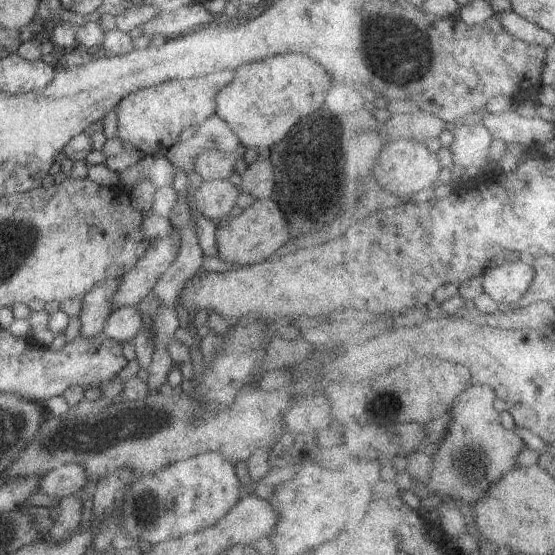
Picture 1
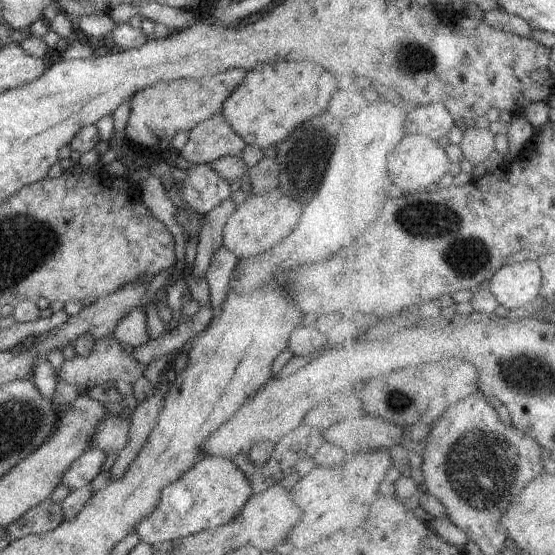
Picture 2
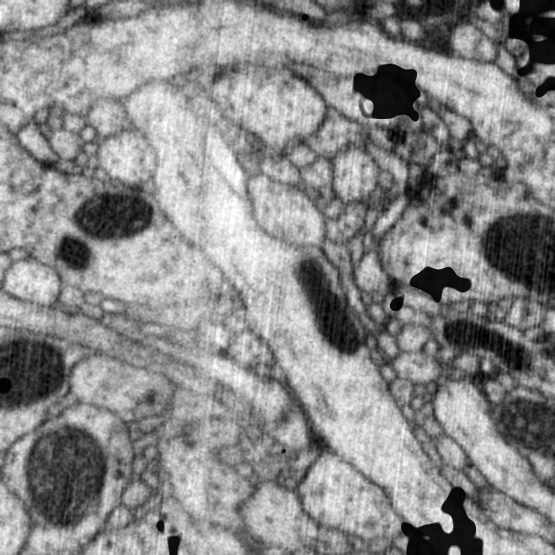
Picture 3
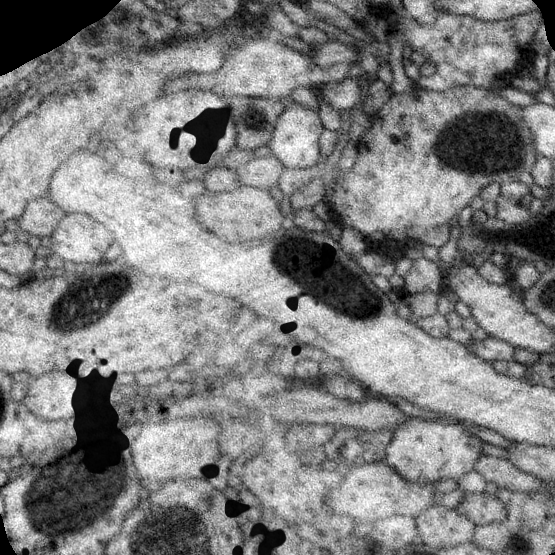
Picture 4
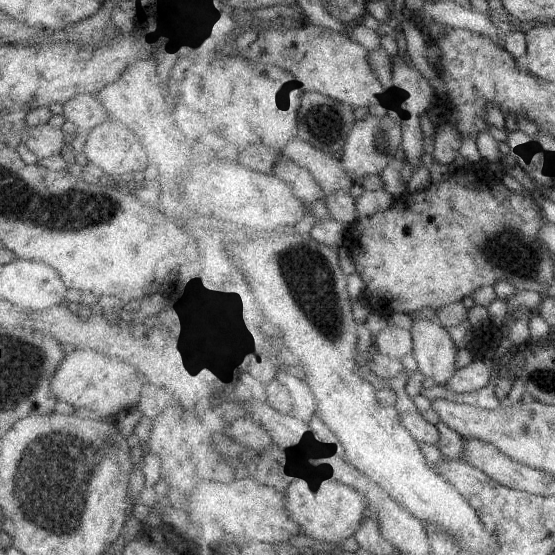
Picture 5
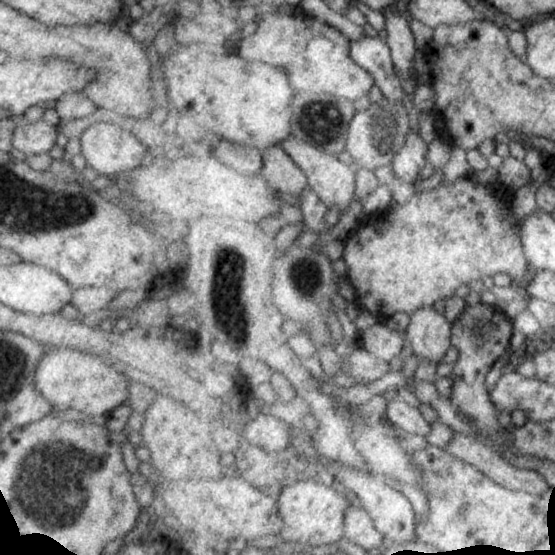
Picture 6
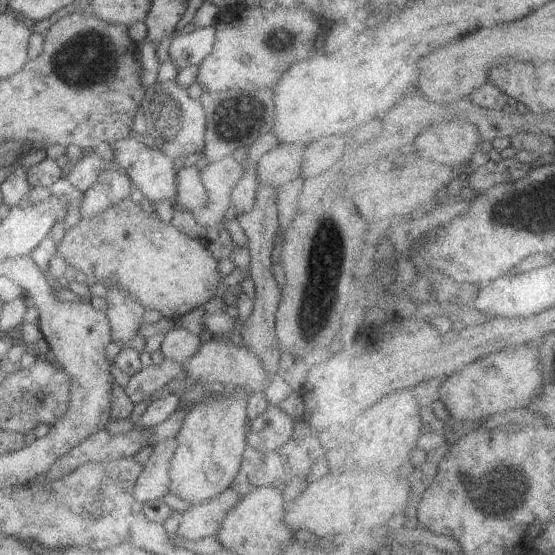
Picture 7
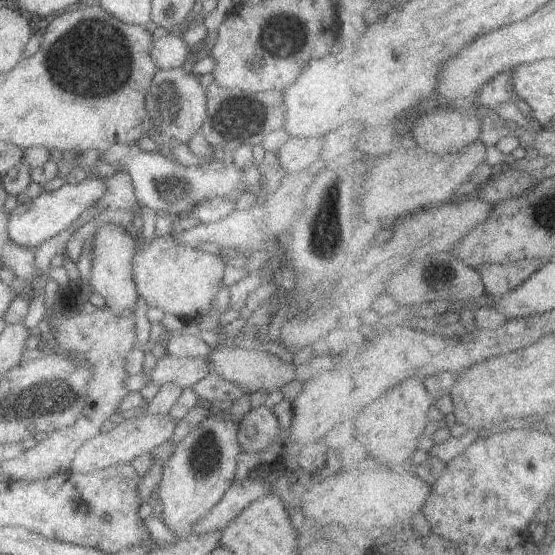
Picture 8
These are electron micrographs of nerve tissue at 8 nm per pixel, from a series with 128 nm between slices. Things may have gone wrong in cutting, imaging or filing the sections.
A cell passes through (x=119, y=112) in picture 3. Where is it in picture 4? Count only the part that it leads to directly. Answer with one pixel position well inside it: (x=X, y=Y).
(x=41, y=216)

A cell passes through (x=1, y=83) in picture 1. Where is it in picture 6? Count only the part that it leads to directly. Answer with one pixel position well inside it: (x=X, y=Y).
(x=554, y=47)

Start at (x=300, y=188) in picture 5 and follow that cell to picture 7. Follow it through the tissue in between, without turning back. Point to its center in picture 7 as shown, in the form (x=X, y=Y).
(x=280, y=165)

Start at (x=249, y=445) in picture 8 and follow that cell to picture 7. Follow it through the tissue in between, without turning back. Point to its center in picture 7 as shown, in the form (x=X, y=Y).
(x=273, y=428)

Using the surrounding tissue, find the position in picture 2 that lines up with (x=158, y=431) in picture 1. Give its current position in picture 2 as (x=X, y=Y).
(x=158, y=431)

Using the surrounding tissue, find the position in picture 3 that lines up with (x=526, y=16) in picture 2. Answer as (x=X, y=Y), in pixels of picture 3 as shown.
(x=28, y=16)

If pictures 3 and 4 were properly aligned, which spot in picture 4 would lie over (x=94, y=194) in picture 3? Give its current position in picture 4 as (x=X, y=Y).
(x=76, y=287)

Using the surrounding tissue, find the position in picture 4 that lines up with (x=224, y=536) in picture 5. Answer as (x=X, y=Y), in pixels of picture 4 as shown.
(x=347, y=532)

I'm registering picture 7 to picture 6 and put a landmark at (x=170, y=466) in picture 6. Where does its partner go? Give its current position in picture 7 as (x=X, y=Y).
(x=384, y=466)

